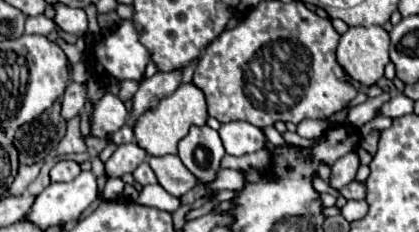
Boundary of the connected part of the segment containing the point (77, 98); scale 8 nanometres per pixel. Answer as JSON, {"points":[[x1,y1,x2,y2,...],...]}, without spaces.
{"points":[[75,81,65,89,65,93,63,93,63,103,65,103,65,105,69,103,69,111,67,111,67,107,63,107,63,117,65,117,65,121,71,119,71,117,75,117,75,115,79,115,85,106,85,97,87,97,87,89,85,89,83,85,75,83]]}

